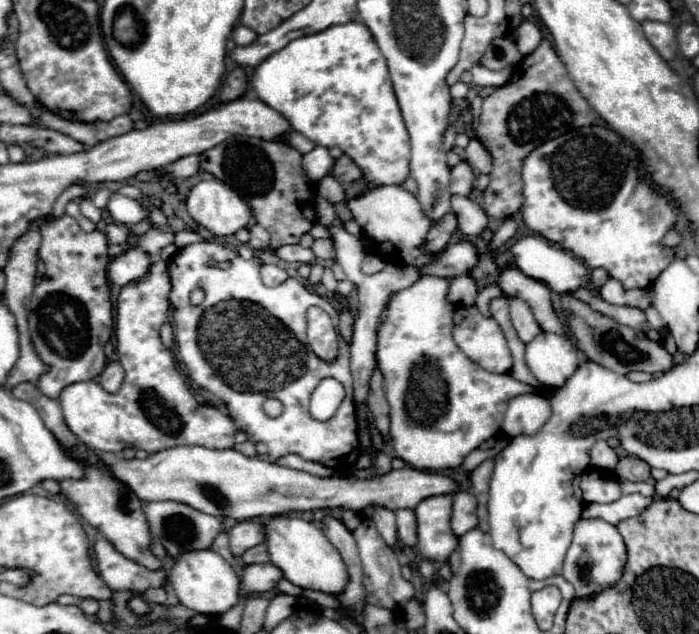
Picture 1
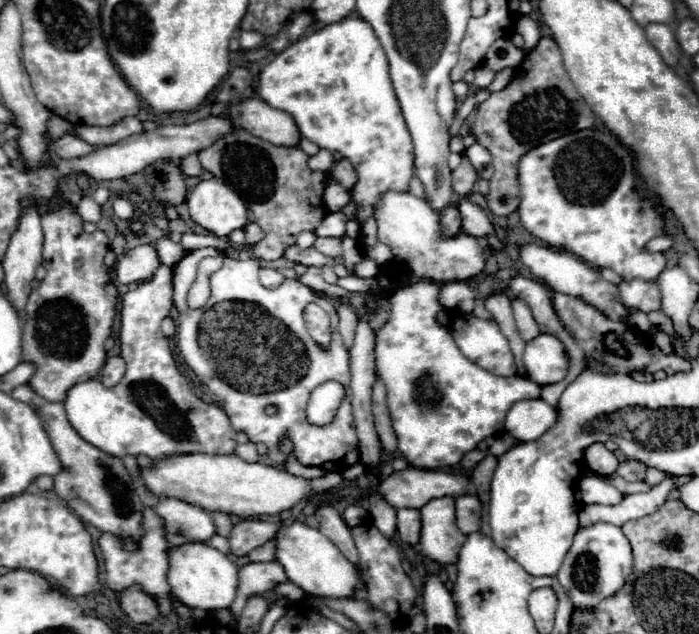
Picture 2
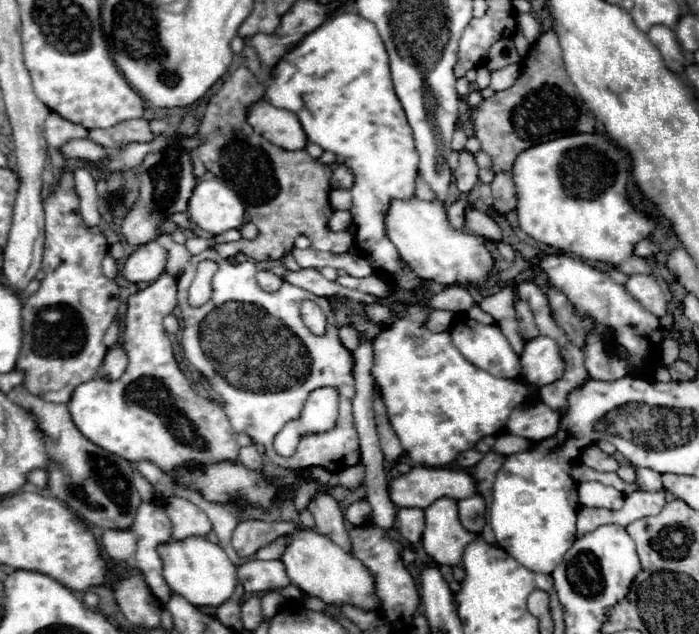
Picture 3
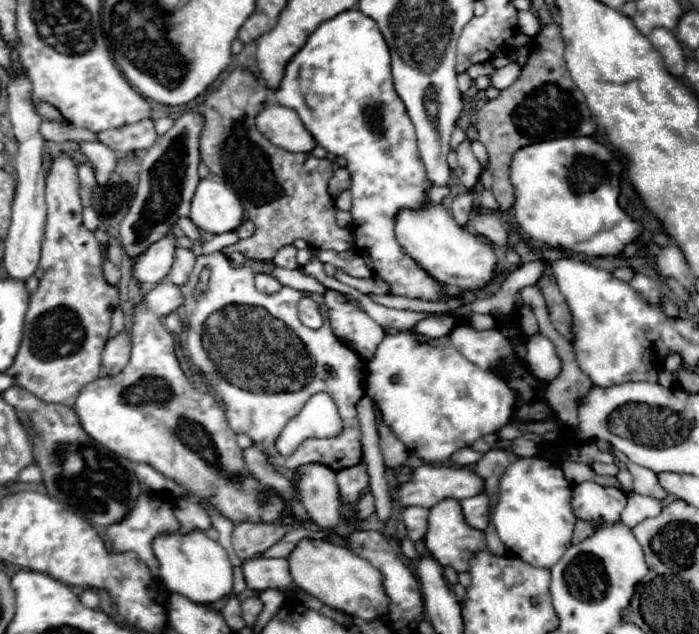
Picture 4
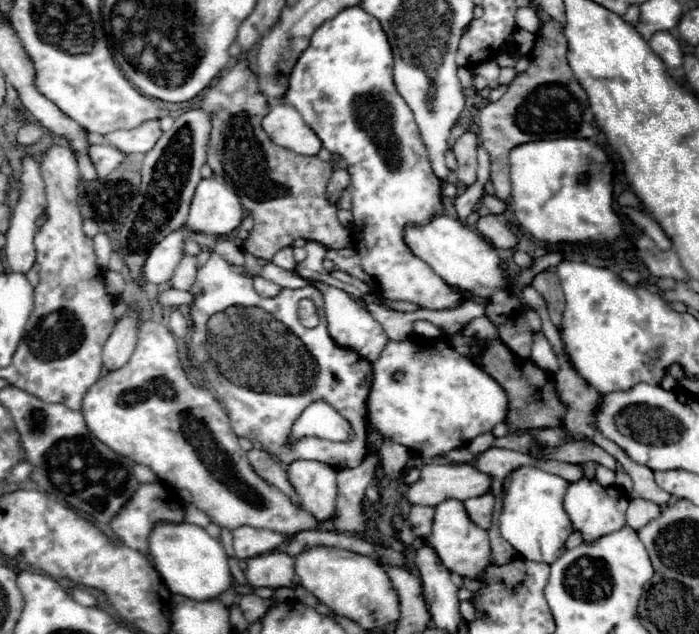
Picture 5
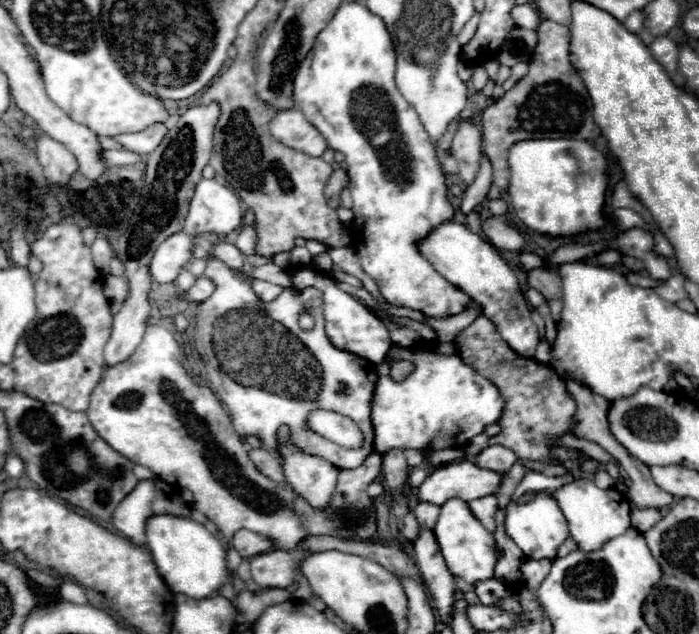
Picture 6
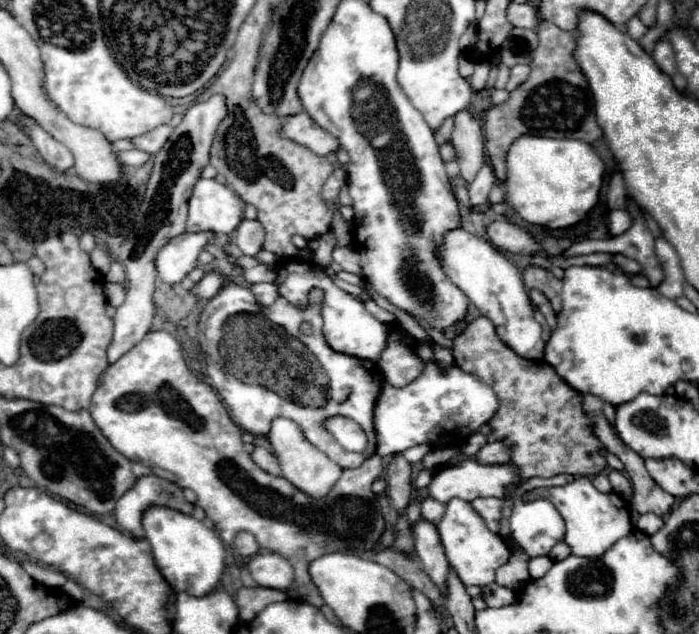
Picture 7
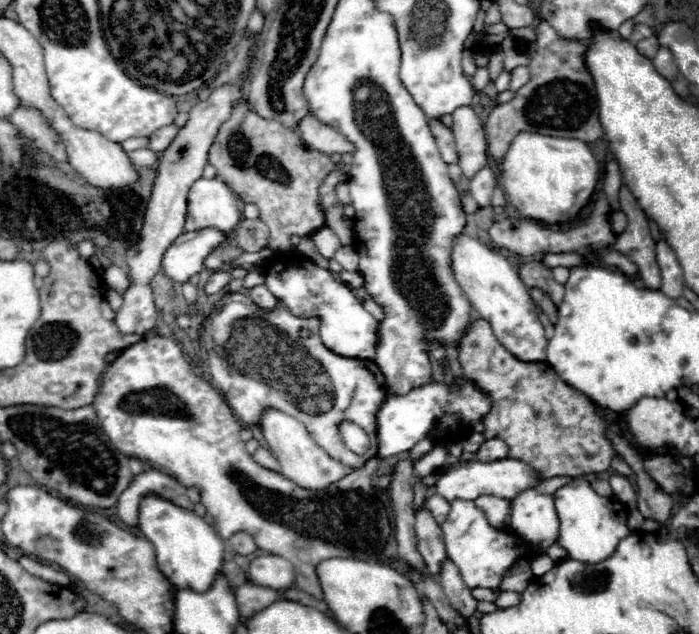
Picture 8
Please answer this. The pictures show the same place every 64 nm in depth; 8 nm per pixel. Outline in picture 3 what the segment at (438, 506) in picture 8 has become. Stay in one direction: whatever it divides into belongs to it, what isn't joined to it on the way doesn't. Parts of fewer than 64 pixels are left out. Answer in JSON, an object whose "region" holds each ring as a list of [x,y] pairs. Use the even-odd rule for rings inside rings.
{"region":[[[402,508],[398,512],[400,534],[410,542],[416,544],[424,532],[424,510],[422,508]]]}

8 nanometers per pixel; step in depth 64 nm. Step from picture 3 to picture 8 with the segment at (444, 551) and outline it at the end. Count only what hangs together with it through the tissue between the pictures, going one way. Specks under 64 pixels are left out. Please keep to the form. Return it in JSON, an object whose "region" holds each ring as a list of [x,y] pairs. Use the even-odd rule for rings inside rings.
{"region":[[[454,500],[452,510],[442,524],[446,554],[460,568],[460,574],[468,588],[492,588],[496,590],[504,578],[504,574],[520,560],[536,558],[536,550],[526,544],[512,530],[498,530],[490,526],[486,514],[472,500]]]}

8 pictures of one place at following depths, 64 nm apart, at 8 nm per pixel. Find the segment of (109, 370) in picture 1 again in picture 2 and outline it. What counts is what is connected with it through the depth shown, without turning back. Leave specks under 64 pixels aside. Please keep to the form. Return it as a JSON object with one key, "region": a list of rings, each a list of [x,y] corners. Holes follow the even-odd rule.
{"region":[[[110,356],[100,372],[100,382],[104,386],[116,386],[116,382],[122,380],[124,376],[124,370],[126,370],[126,364],[124,364],[124,358],[122,356]]]}

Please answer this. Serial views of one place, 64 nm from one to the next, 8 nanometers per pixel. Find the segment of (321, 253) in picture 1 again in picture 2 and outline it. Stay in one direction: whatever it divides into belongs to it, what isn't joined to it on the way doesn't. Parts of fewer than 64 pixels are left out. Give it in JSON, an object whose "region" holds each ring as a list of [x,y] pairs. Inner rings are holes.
{"region":[[[316,236],[316,250],[320,250],[326,256],[332,258],[340,258],[342,254],[342,238],[324,238],[324,236]]]}

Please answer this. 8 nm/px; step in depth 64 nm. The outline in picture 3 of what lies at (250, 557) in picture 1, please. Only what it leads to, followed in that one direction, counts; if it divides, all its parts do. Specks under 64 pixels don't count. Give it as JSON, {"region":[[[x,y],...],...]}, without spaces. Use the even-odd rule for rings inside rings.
{"region":[[[280,536],[276,542],[264,546],[264,550],[258,550],[254,554],[254,558],[260,558],[260,560],[278,560],[284,554],[284,548],[288,546],[288,542],[290,542],[290,536]]]}

